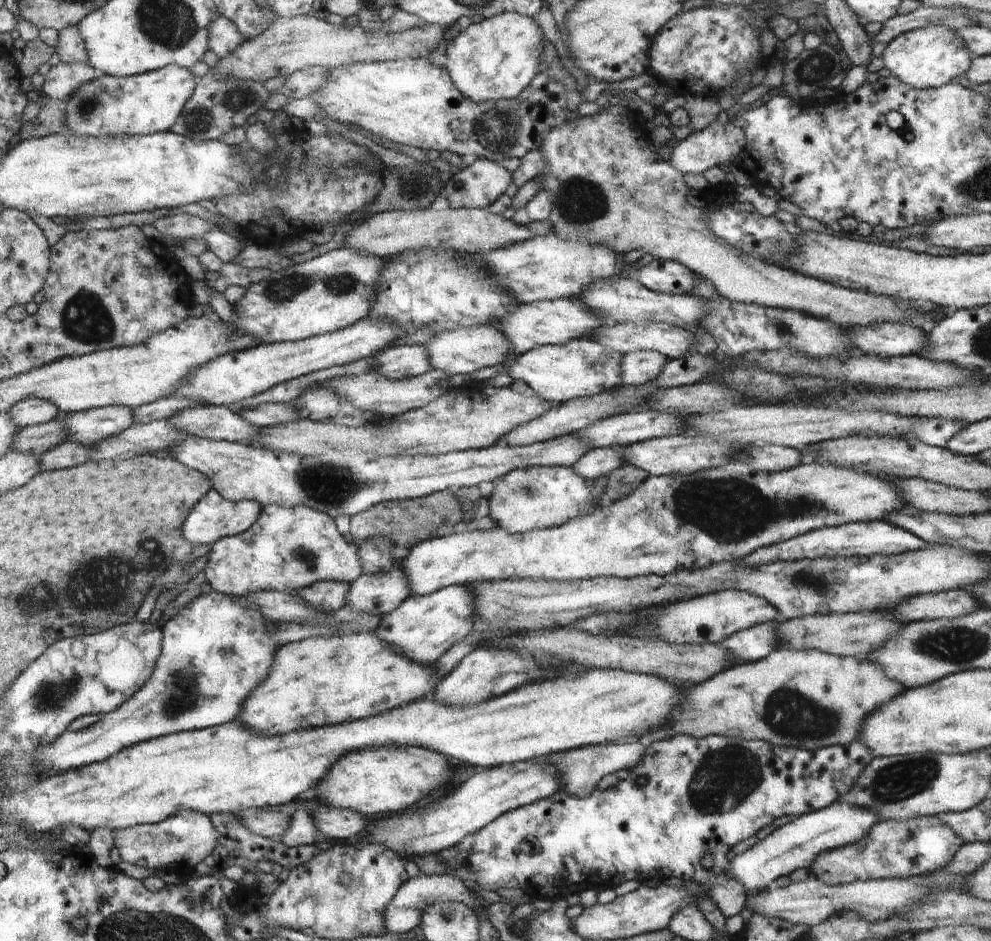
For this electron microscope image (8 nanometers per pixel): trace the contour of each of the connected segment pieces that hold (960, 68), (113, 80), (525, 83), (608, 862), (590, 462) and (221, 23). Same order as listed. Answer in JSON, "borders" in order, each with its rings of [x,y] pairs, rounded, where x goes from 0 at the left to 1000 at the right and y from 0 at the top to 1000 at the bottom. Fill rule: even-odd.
{"borders":[[[[938,27],[907,36],[895,48],[890,60],[894,68],[892,72],[898,73],[900,81],[925,95],[954,90],[977,77],[981,69],[982,58],[978,50],[965,33],[953,27]]],[[[170,69],[162,73],[134,82],[103,80],[95,87],[86,89],[71,106],[54,105],[67,119],[70,133],[79,143],[106,146],[111,143],[154,143],[174,139],[196,102],[201,84],[194,73],[182,69]]],[[[521,12],[507,13],[504,16],[489,19],[484,24],[476,24],[462,38],[457,40],[452,48],[448,64],[448,71],[451,72],[458,91],[466,100],[469,100],[475,107],[503,107],[522,103],[529,98],[538,87],[543,77],[545,60],[547,60],[548,44],[547,30],[539,22],[539,18],[523,15]]],[[[681,780],[653,793],[646,810],[635,817],[633,827],[612,841],[601,837],[594,847],[581,848],[565,840],[545,851],[514,861],[484,881],[478,886],[471,918],[480,931],[475,940],[478,945],[498,948],[504,944],[525,944],[538,956],[556,956],[561,952],[569,956],[577,948],[620,945],[624,937],[632,935],[703,938],[711,943],[735,976],[747,971],[754,961],[753,943],[734,930],[741,899],[783,869],[807,868],[848,850],[861,837],[881,804],[881,799],[866,785],[852,793],[838,792],[816,798],[781,793],[769,785],[745,789],[741,784],[718,781],[702,786],[693,780]],[[712,908],[720,912],[716,923],[706,918]]],[[[599,475],[577,495],[591,511],[600,511],[605,506],[614,506],[620,498],[632,494],[632,475]]],[[[224,16],[215,27],[213,34],[213,53],[221,64],[228,64],[249,44],[248,37],[238,23]]]]}

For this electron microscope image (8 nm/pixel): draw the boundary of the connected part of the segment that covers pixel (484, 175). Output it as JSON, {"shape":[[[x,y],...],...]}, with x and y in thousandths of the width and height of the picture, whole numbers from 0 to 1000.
{"shape":[[[482,168],[452,188],[446,206],[458,222],[490,222],[518,193],[517,184],[507,173]]]}

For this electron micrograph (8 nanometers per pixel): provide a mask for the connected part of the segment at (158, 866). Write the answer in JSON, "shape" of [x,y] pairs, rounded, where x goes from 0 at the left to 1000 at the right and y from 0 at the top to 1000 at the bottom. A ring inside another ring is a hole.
{"shape":[[[185,859],[179,866],[162,875],[117,881],[115,888],[125,915],[152,922],[154,927],[170,926],[194,933],[200,918],[212,908],[217,908],[222,885],[213,866]]]}

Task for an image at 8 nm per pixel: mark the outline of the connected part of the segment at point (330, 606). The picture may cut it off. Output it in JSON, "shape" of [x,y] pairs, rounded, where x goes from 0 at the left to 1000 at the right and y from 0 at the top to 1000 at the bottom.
{"shape":[[[321,617],[317,622],[305,627],[301,633],[307,637],[318,649],[323,651],[336,651],[345,646],[352,621],[343,617]]]}

